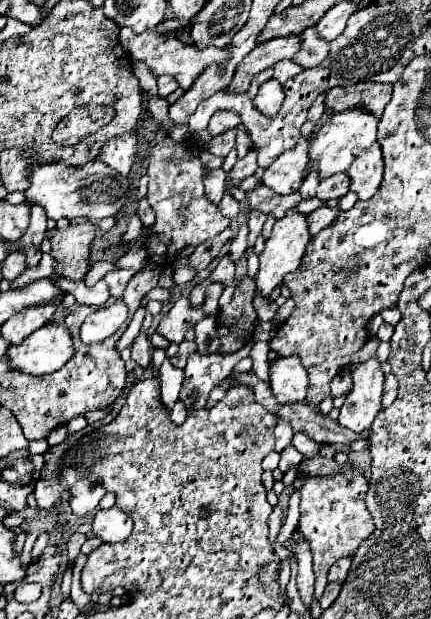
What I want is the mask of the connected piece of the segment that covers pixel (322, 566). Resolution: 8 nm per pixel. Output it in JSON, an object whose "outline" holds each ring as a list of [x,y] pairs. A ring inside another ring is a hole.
{"outline":[[[351,467],[341,475],[311,477],[301,487],[301,517],[297,529],[301,531],[303,539],[309,543],[313,555],[313,571],[315,571],[313,599],[315,601],[319,601],[323,595],[329,567],[341,557],[353,557],[359,543],[367,539],[375,529],[371,515],[365,507],[365,493],[367,493],[367,479],[355,467]]]}

